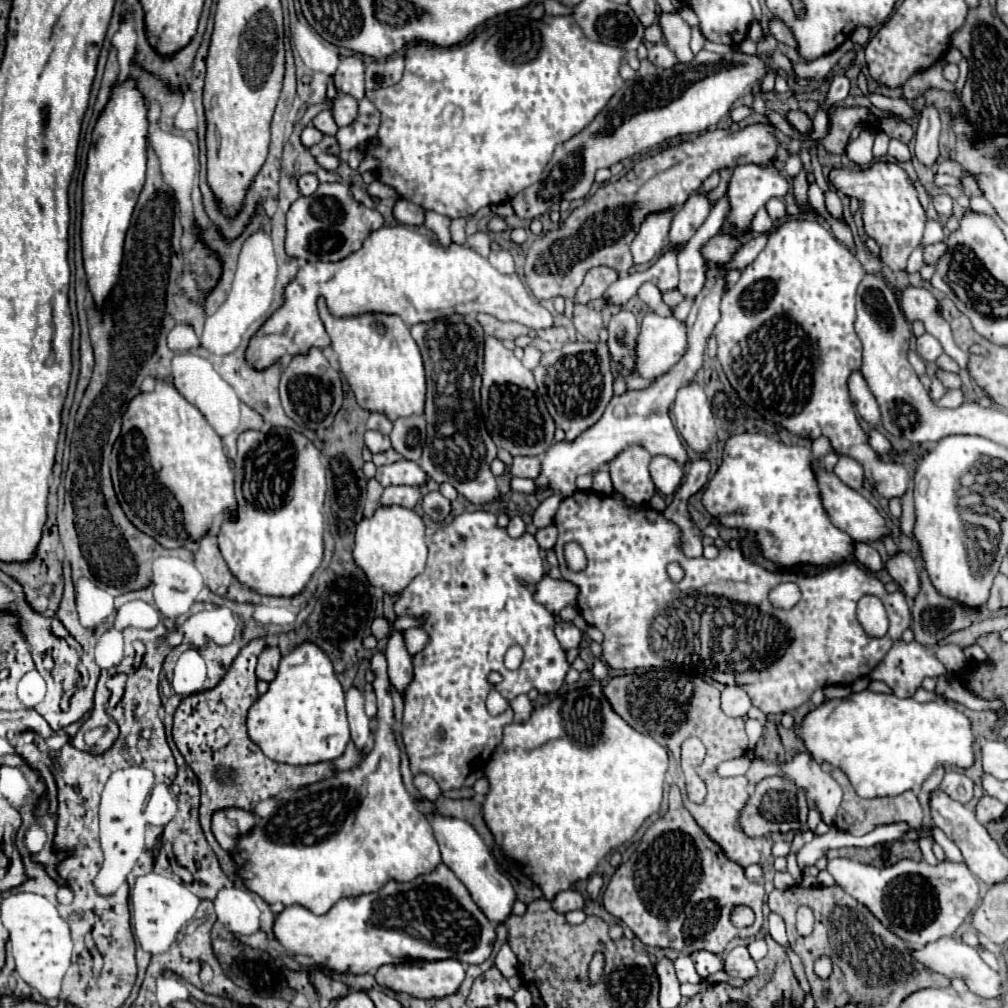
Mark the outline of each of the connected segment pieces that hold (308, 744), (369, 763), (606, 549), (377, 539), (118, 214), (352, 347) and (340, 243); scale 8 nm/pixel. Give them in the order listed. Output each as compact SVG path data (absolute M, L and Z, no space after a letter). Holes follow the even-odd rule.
M305 641L281 659L277 677L269 683L269 691L249 709L247 727L253 743L279 763L313 765L337 759L345 753L349 723L343 687L333 671L331 659L319 645Z
M375 653L371 657L371 671L375 673L375 681L373 681L373 689L377 695L377 729L375 729L375 743L371 747L371 751L363 757L363 761L349 771L341 771L329 779L317 781L313 785L301 787L297 789L291 797L287 797L285 801L277 801L277 809L273 811L273 815L269 819L257 819L257 825L253 827L253 831L245 837L239 839L239 855L245 859L245 865L239 869L239 875L243 877L245 885L257 893L263 901L267 901L269 905L273 903L283 903L283 905L303 905L307 909L311 909L317 915L327 913L341 897L351 897L351 895L363 895L363 893L371 893L371 891L379 891L387 881L395 879L395 881L413 881L419 875L431 873L439 863L441 863L441 853L437 847L437 841L433 837L433 829L429 825L429 821L425 819L425 815L415 807L415 801L411 801L411 795L407 793L403 779L401 779L401 771L399 771L399 745L395 741L393 735L393 699L391 699L391 685L389 685L389 677L387 677L387 659L383 657L383 653Z
M577 491L571 497L565 497L553 523L559 531L555 543L559 569L563 577L579 589L577 609L583 619L605 635L603 659L609 667L629 671L639 667L671 667L687 663L687 673L695 677L703 675L727 685L745 685L753 705L769 715L785 713L803 705L817 687L829 687L835 683L853 685L859 677L869 675L871 669L885 657L891 643L899 641L901 633L911 625L911 611L905 601L905 593L887 593L881 589L881 581L873 573L853 561L843 561L825 573L803 577L797 573L771 573L745 559L739 549L721 549L715 559L687 559L681 549L679 525L667 521L661 511L651 505L635 505L627 499L621 501L613 495L601 495L595 491ZM567 541L577 541L583 547L587 555L585 571L573 573L567 569L563 559L563 545ZM669 561L679 561L685 569L685 577L679 583L673 583L667 577L665 567ZM783 581L795 581L803 591L799 603L789 611L773 609L767 599L769 589ZM707 595L709 605L703 605ZM863 595L879 597L887 609L889 631L881 639L871 639L857 621L855 609ZM625 627L633 633L633 637L625 637ZM781 627L787 629L785 643L773 649L777 641L783 639L777 637Z
M379 505L371 517L363 517L357 525L353 559L365 571L373 587L379 587L391 595L401 593L409 581L425 569L425 521L413 509L403 505Z
M125 81L115 85L109 105L95 123L83 179L83 265L95 305L103 305L103 301L111 297L111 289L115 289L115 281L119 281L125 235L131 225L135 201L145 185L147 125L147 105L143 95L135 89L135 83Z
M317 301L321 321L337 355L339 369L347 377L357 403L367 411L385 413L391 421L397 417L421 415L425 403L425 371L417 343L409 327L397 315L363 313L357 317L333 317L323 301Z
M321 183L311 197L299 197L287 213L285 251L305 261L341 261L355 253L371 231L383 225L383 217L375 209L357 203L349 187L341 183Z

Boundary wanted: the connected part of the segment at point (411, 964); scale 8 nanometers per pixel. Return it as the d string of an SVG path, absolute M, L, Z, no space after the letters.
M443 959L443 961L405 961L399 965L383 965L377 969L375 979L381 987L393 989L397 993L407 993L419 999L441 999L459 991L465 979L465 967L461 961Z

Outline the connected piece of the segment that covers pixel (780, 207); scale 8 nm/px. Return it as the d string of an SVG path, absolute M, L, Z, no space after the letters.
M771 199L767 205L767 213L769 213L769 217L773 219L773 221L777 221L777 219L783 219L787 213L785 213L785 203L781 201L781 199Z

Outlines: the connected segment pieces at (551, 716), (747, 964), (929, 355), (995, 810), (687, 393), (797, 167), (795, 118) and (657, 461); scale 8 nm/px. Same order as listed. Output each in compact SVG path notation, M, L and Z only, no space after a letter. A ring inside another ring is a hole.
M593 681L591 685L573 689L573 695L555 695L547 705L533 709L527 721L505 725L503 741L495 747L485 765L489 793L483 803L483 817L505 857L523 863L523 873L543 889L547 901L553 901L557 893L567 891L575 881L589 879L599 861L629 841L643 821L659 809L665 771L667 751L651 737L627 725L627 721L611 709L607 697L603 697L601 685ZM561 739L567 739L579 747L579 751L555 749L553 745ZM543 745L549 745L549 749L537 757Z
M735 947L725 957L725 971L739 979L751 979L757 973L757 967L745 947Z
M925 333L925 335L917 337L917 353L925 361L935 361L943 353L943 347L939 345L939 341L935 337L931 337L929 333Z
M983 795L977 803L977 821L987 825L987 823L999 819L999 815L1003 815L1003 811L1005 811L1005 805L1001 801L997 801L989 795Z
M691 381L691 385L681 387L673 403L673 415L677 431L687 445L697 453L707 453L711 441L717 437L717 429L703 385Z
M791 153L788 157L784 169L791 178L795 178L801 170L802 162L798 154Z
M791 111L791 113L787 113L787 119L789 119L799 131L803 131L803 133L809 135L809 131L811 131L811 119L809 119L803 111Z
M655 455L651 459L649 473L651 473L651 479L653 479L657 491L661 491L663 495L673 495L683 479L681 465L663 455Z

